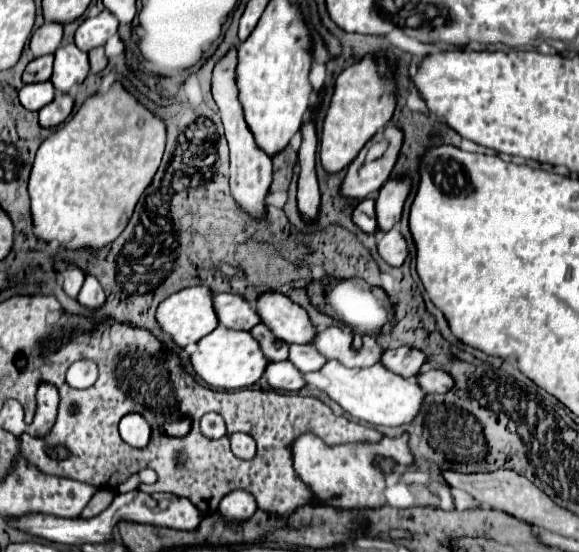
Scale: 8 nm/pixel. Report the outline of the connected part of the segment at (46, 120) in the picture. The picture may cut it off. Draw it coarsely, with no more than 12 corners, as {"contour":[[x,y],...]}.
{"contour":[[70,94],[56,98],[40,110],[40,124],[54,128],[74,108]]}

